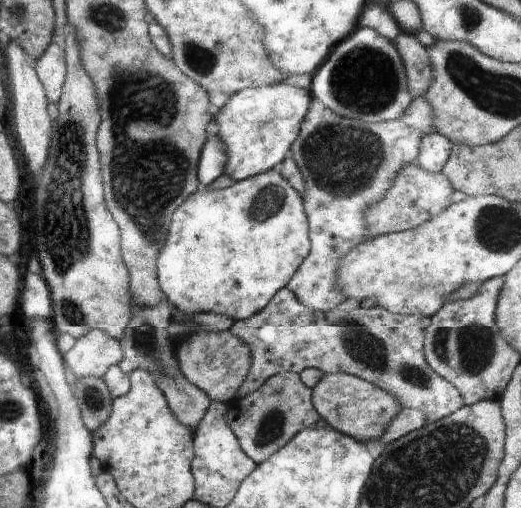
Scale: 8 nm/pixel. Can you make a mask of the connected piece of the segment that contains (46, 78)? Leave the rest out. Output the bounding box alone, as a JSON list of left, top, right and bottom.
[37,43,67,104]

